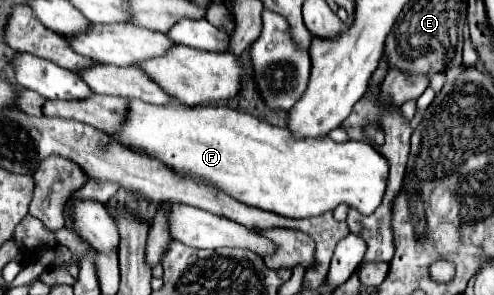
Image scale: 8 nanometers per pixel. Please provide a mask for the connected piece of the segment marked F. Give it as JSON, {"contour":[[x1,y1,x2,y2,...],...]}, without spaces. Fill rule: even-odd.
{"contour":[[129,100,129,108,121,128,107,134,111,142,123,144,131,152,159,160,171,168,179,178,191,178,205,186,223,190,231,198,269,210,289,218,319,216,327,210,335,210,339,204,357,208,361,214,373,214,383,200,389,164,369,142,333,142,327,136,321,138,297,138,287,128,273,126,257,116,239,112,227,106,189,106,179,100,167,104,147,104,143,100]]}

